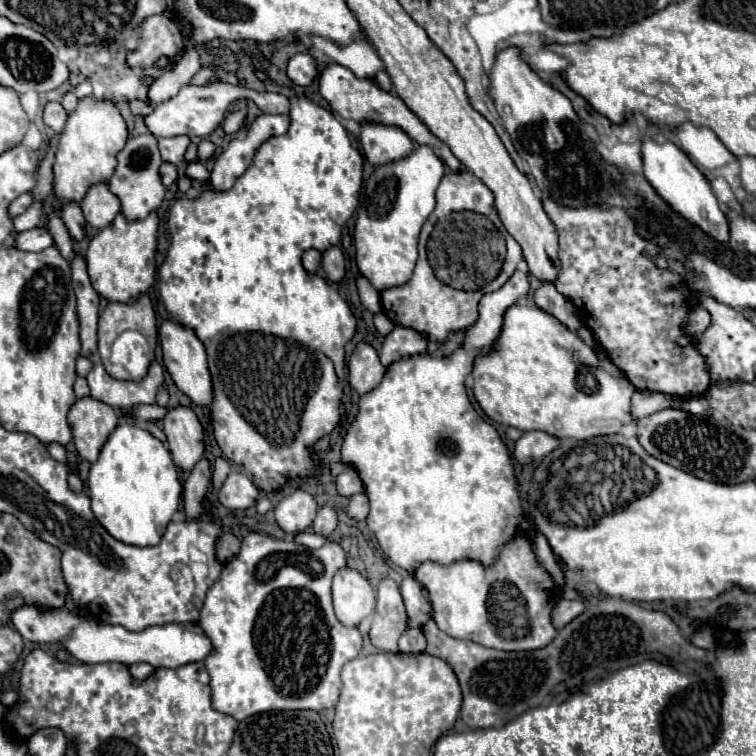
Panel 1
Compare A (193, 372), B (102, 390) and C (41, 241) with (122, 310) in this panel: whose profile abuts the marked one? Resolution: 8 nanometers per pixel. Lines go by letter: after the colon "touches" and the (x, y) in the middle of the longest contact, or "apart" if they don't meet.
A: touches (157, 332)
B: touches (108, 372)
C: apart

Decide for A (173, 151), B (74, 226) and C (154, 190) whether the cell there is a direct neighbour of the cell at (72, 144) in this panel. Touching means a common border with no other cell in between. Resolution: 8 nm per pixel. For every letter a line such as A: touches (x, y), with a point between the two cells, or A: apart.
A: apart
B: touches (71, 201)
C: touches (116, 159)

